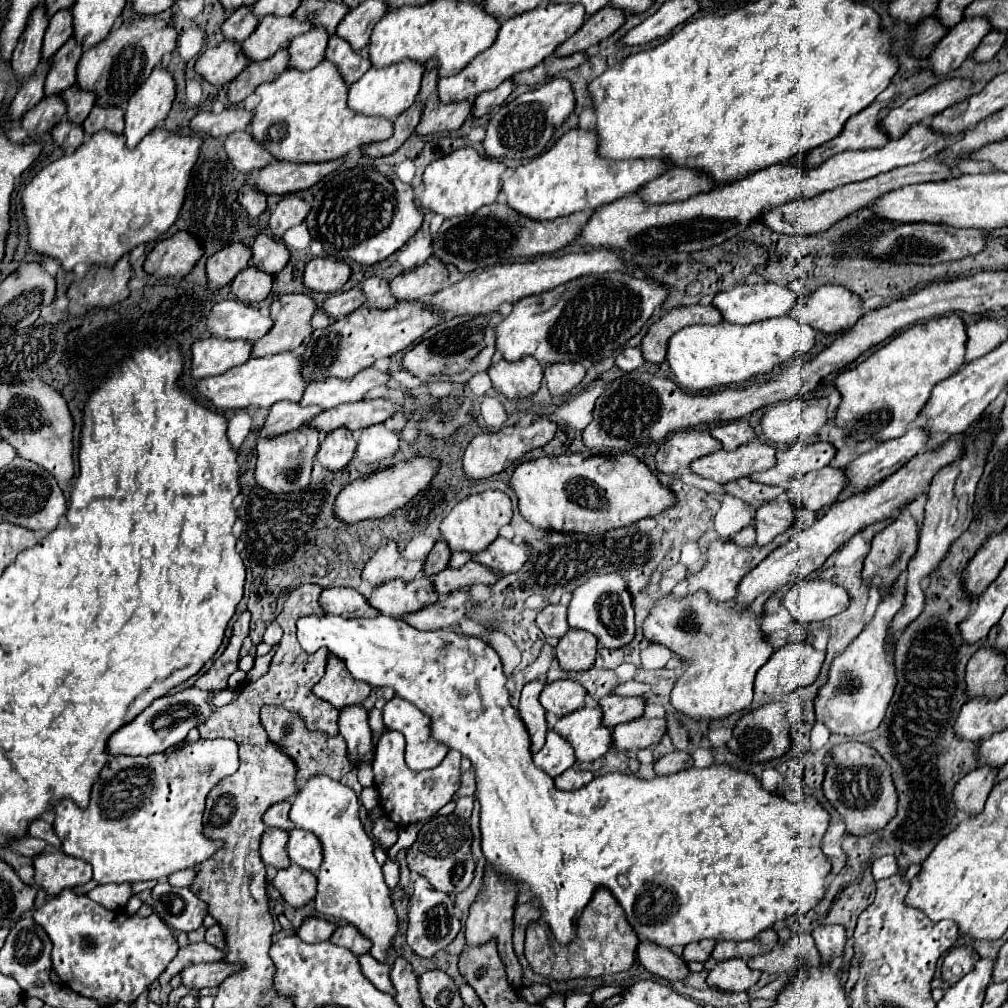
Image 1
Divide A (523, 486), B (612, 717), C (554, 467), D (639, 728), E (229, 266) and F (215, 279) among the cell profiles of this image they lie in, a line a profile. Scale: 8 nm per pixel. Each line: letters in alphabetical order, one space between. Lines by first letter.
A C
B
D
E F

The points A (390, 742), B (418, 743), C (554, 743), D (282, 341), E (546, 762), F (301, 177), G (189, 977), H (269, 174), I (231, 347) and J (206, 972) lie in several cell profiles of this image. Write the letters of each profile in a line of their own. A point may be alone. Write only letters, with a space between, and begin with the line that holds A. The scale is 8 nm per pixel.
A
B
C E
D
F H
G J
I

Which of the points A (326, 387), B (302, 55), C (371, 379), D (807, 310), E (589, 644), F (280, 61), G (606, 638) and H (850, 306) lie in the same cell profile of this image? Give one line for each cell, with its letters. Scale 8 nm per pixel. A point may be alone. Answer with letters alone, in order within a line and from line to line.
A C
B
D H
E
F
G

